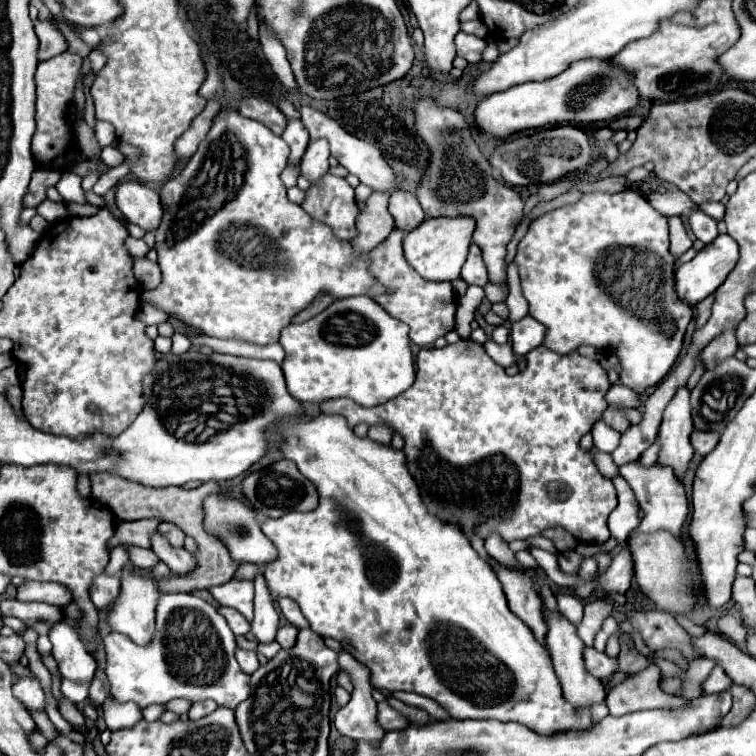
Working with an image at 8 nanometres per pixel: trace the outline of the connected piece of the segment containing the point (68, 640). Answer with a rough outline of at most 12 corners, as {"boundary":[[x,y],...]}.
{"boundary":[[56,622],[48,634],[64,678],[94,680],[96,660],[76,626]]}

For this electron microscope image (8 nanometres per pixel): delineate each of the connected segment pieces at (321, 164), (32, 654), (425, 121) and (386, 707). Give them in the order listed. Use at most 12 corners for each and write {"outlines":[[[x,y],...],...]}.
{"outlines":[[[312,140],[300,172],[312,184],[328,174],[328,142]],[[26,645],[29,668],[43,689],[51,689],[52,675],[33,645]],[[420,98],[426,216],[474,216],[490,282],[522,220],[462,112]],[[386,700],[378,702],[378,722],[386,732],[408,726],[408,720]]]}

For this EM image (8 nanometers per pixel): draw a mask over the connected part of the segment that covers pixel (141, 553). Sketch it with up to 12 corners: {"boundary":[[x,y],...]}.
{"boundary":[[128,546],[132,564],[152,570],[160,558],[152,550]]}

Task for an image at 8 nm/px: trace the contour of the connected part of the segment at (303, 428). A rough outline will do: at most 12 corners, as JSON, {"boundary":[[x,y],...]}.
{"boundary":[[282,422],[310,628],[456,720],[592,726],[402,450]]}

